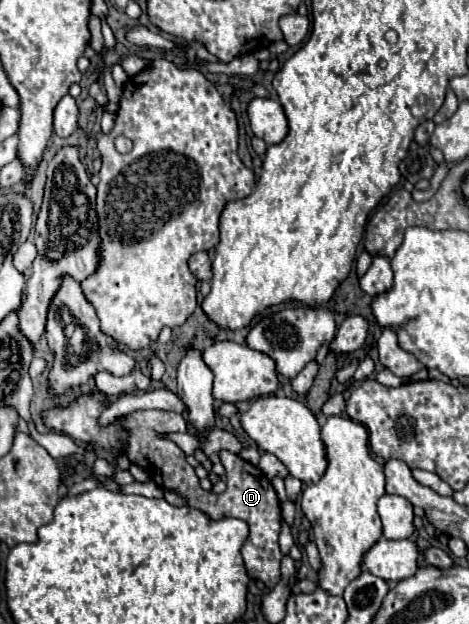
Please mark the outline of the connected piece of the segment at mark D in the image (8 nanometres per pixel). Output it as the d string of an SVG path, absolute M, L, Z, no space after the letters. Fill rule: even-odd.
M135 411L129 415L123 415L115 421L125 431L125 443L123 453L129 457L131 463L145 469L145 473L153 479L153 483L165 491L175 491L179 497L187 501L189 507L205 511L211 519L223 519L223 517L237 517L247 521L249 525L249 539L241 549L247 573L251 579L263 581L267 587L275 587L279 583L279 563L281 563L281 551L279 551L279 527L281 527L281 509L277 493L271 485L271 481L249 461L243 461L239 455L221 451L219 459L225 467L227 477L227 489L223 493L211 493L205 491L199 485L199 477L193 471L193 467L185 461L185 453L167 437L169 433L185 433L187 421L179 413L171 411Z

